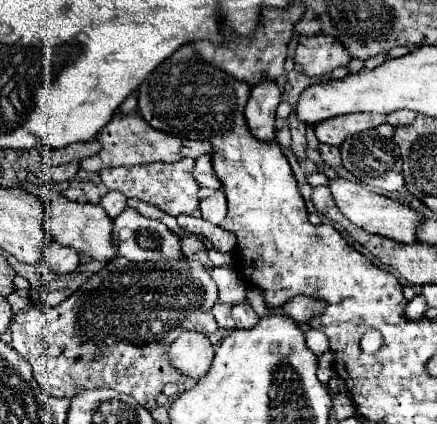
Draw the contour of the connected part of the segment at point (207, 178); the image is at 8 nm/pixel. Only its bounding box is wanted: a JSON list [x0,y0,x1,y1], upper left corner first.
[194,154,222,190]

